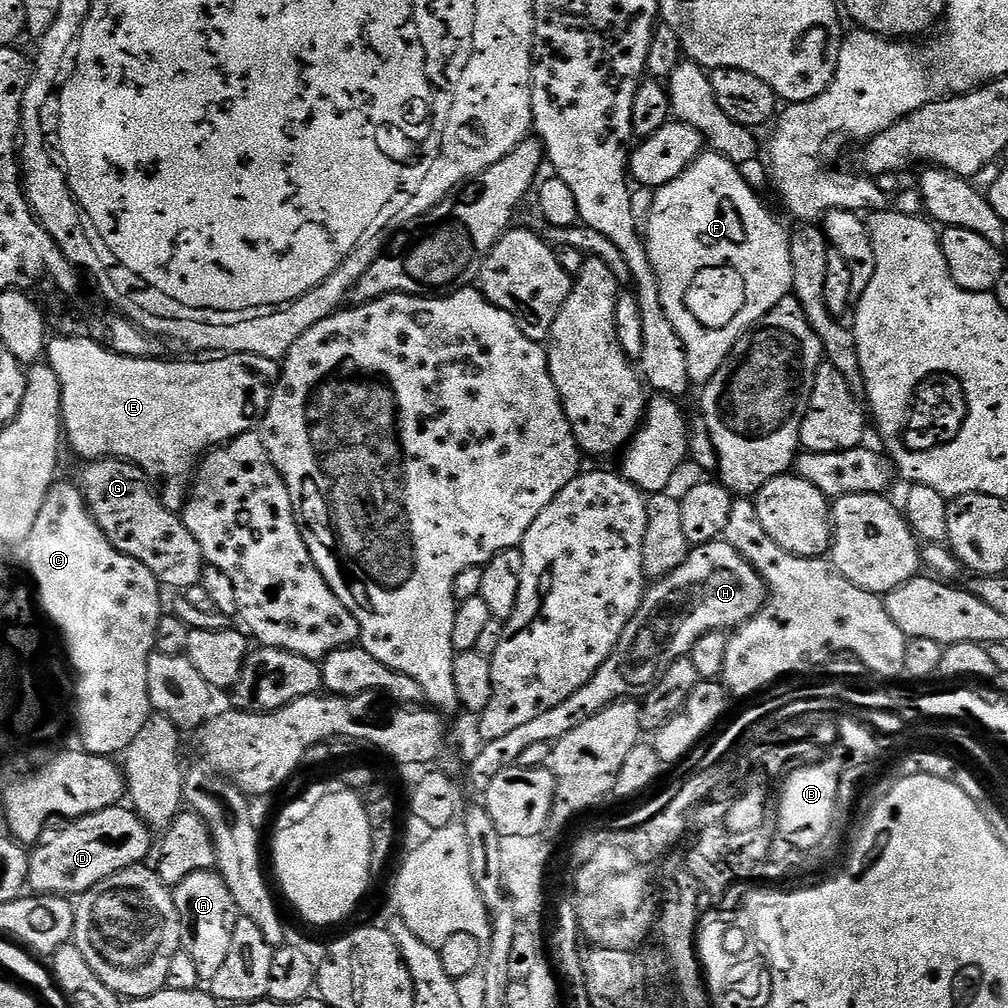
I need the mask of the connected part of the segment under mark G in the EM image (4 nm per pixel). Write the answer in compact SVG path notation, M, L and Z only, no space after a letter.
M111 458L93 460L85 468L88 469L78 479L78 487L96 525L112 545L122 554L142 562L165 589L197 587L204 579L206 567L202 550L194 542L194 534L186 530L183 519L164 505L144 471L137 464Z

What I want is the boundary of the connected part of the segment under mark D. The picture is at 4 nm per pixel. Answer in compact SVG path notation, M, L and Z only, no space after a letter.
M128 806L80 816L63 826L65 828L53 840L45 839L31 849L28 857L28 888L33 893L79 898L115 872L131 868L134 864L144 864L152 848L153 829Z

